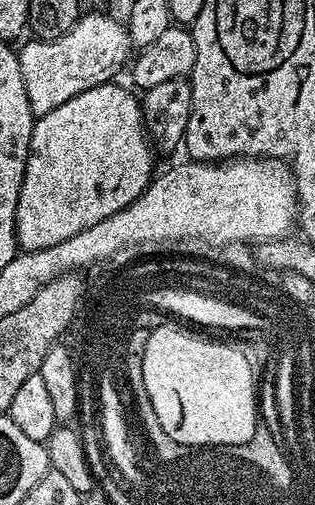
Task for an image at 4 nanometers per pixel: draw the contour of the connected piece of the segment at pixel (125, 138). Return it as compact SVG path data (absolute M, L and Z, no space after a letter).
M113 81L86 89L86 93L70 97L70 101L33 122L28 160L16 205L16 242L21 252L50 249L50 245L70 241L70 237L82 233L82 229L98 225L98 221L106 221L106 217L126 209L148 188L154 175L154 151L144 129L140 99L118 84Z

